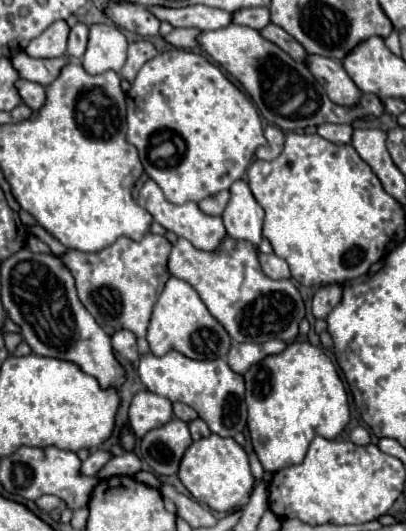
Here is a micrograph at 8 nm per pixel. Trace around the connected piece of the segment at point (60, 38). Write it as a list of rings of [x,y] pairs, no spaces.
[[[55,21],[49,29],[45,29],[39,37],[35,37],[25,53],[31,57],[65,57],[67,55],[67,37],[69,37],[69,25],[65,21]]]

